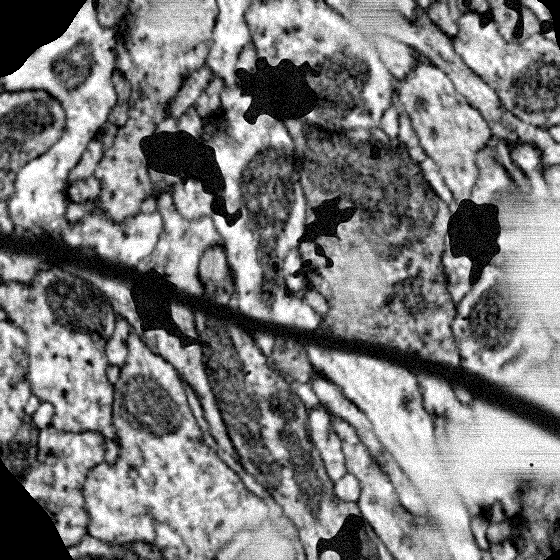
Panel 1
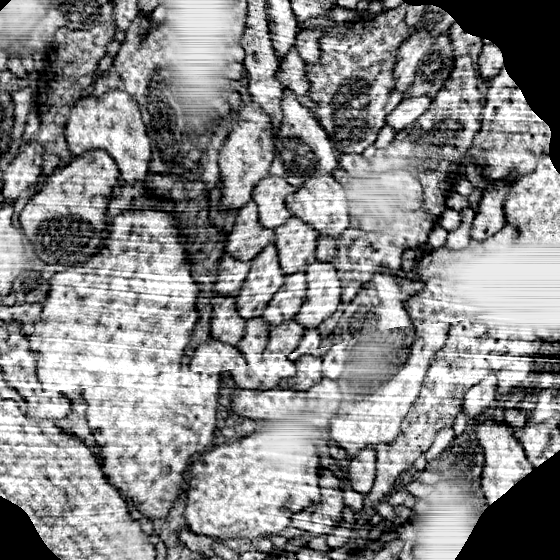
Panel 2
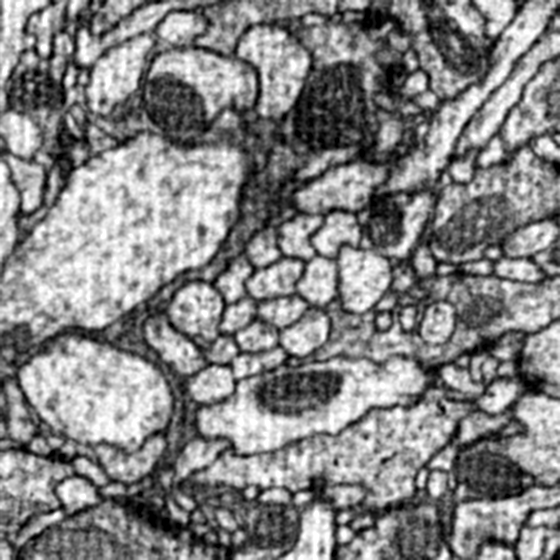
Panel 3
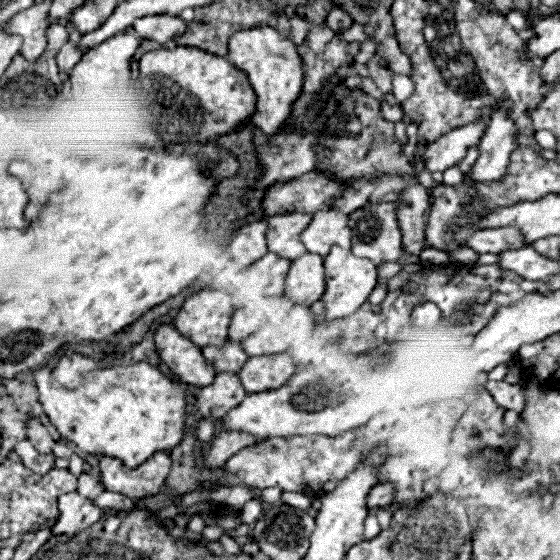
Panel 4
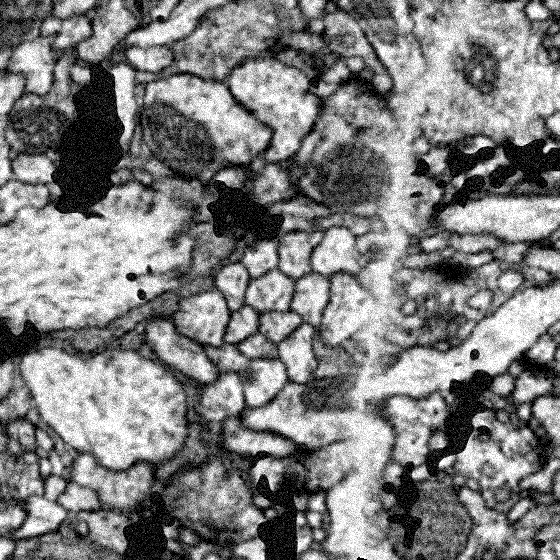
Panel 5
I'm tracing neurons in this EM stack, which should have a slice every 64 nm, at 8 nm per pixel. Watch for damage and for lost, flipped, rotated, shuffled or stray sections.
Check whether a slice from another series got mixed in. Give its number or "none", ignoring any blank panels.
1

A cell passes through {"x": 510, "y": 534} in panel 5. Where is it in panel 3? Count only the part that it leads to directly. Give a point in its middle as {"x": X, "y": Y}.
{"x": 496, "y": 559}

